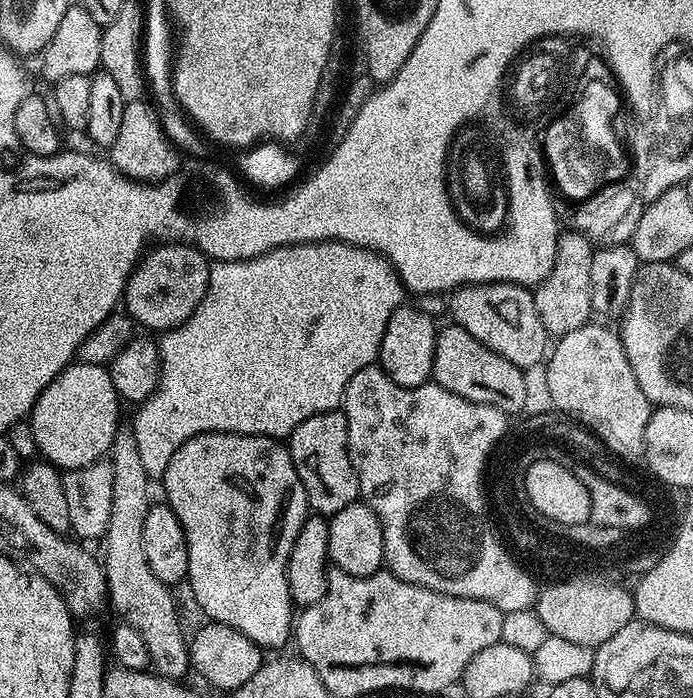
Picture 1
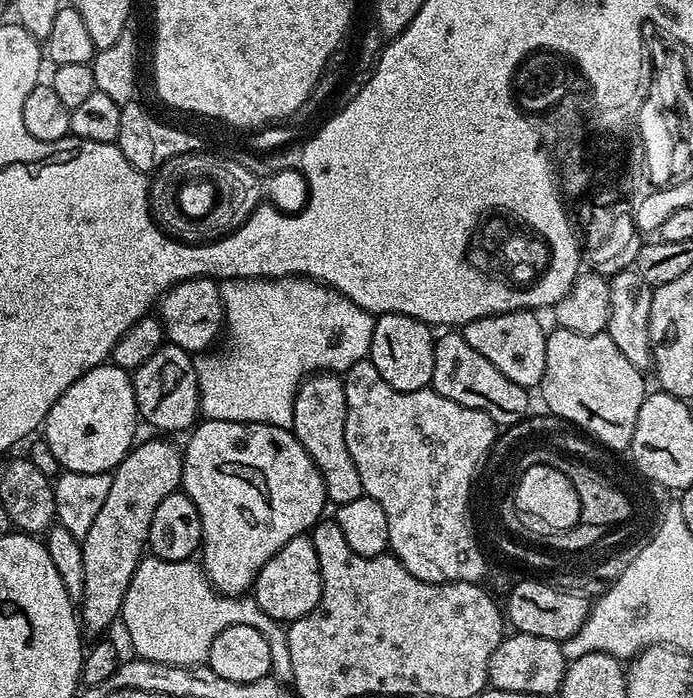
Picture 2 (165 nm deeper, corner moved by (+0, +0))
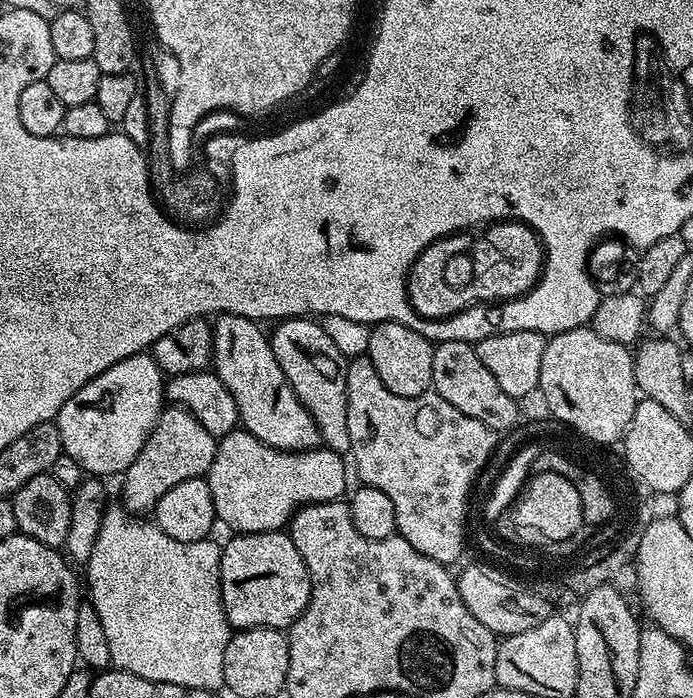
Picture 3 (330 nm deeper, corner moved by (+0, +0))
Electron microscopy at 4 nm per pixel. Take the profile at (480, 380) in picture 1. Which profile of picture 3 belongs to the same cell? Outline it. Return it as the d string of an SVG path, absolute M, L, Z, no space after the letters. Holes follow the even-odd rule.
M441 340L433 347L434 370L432 371L431 391L437 396L446 398L450 406L462 410L462 414L470 414L470 418L478 418L490 431L503 434L515 427L521 419L521 405L502 386L498 386L494 374L482 366L475 347L466 340Z

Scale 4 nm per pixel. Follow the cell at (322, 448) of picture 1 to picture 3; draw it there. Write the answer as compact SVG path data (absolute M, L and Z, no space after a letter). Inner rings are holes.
M289 318L279 321L273 328L276 329L271 329L270 339L274 358L278 358L278 366L282 366L282 374L286 374L300 404L306 406L314 418L323 447L329 448L331 452L351 453L350 426L346 423L348 365L345 356L334 346L322 324L315 319Z

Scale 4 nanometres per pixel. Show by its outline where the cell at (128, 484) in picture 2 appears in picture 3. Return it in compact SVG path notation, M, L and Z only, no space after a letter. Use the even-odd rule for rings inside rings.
M168 406L163 409L150 434L146 438L146 446L130 462L130 466L122 474L124 489L120 496L122 507L129 514L148 514L155 509L157 502L170 490L170 486L178 486L178 482L186 482L190 478L207 477L210 466L214 462L214 454L218 440L194 418L194 414L185 408Z

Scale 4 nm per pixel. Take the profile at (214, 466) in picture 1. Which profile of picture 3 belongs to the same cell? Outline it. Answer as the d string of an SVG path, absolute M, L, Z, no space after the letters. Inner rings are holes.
M237 430L219 437L214 462L207 474L210 494L214 498L217 521L233 533L278 532L296 515L297 508L306 504L321 504L341 499L348 484L348 472L344 469L345 457L329 448L309 448L306 452L283 452L274 446L266 446L248 432Z

